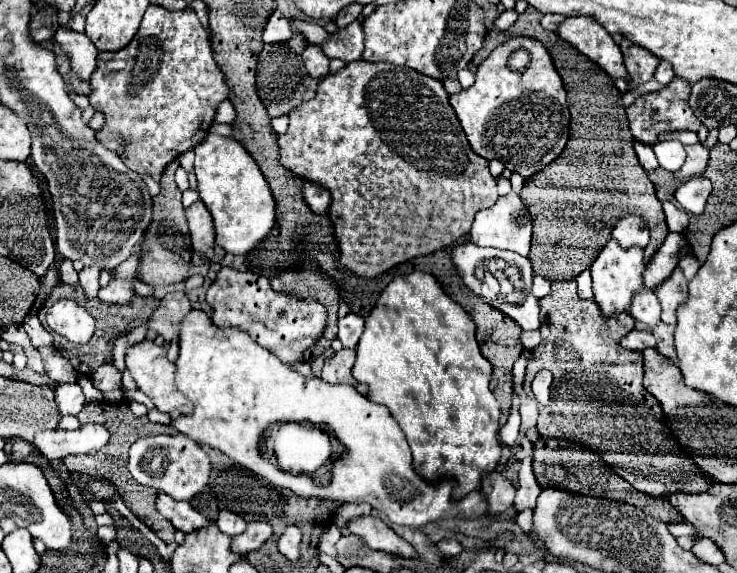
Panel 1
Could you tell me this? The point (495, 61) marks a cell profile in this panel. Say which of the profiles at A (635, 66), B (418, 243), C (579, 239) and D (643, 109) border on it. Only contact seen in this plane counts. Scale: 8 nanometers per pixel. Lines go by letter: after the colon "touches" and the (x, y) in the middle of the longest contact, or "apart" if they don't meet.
A: apart
B: touches (464, 131)
C: touches (562, 84)
D: apart

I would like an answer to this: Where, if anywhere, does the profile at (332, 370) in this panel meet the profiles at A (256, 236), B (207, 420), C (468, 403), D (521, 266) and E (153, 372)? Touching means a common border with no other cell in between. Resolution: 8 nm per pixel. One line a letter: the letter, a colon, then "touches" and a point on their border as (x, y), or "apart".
A: apart
B: touches (343, 383)
C: touches (354, 376)
D: apart
E: apart

